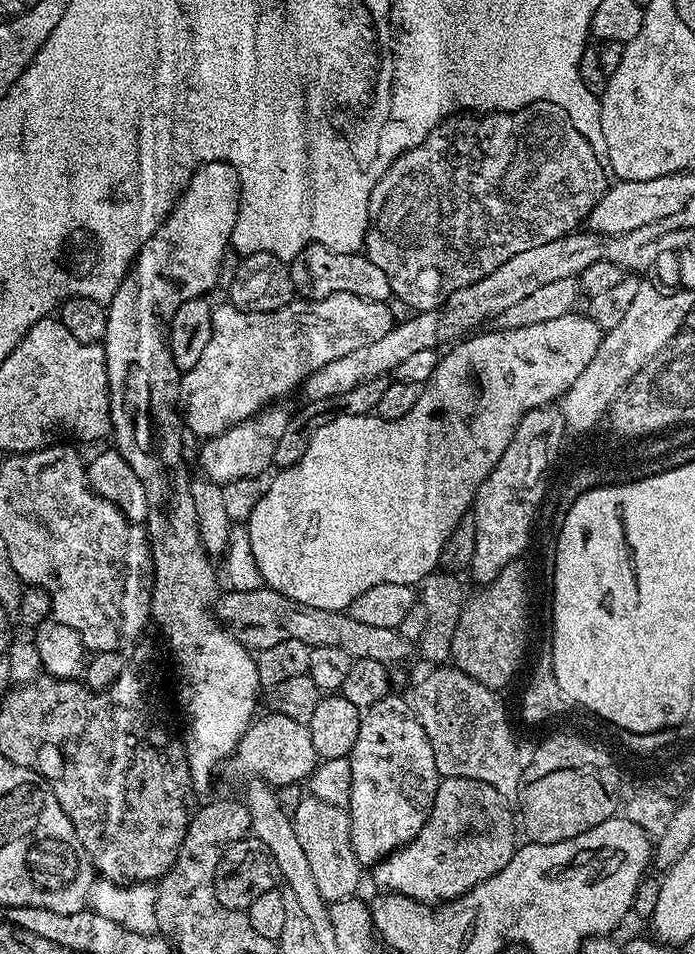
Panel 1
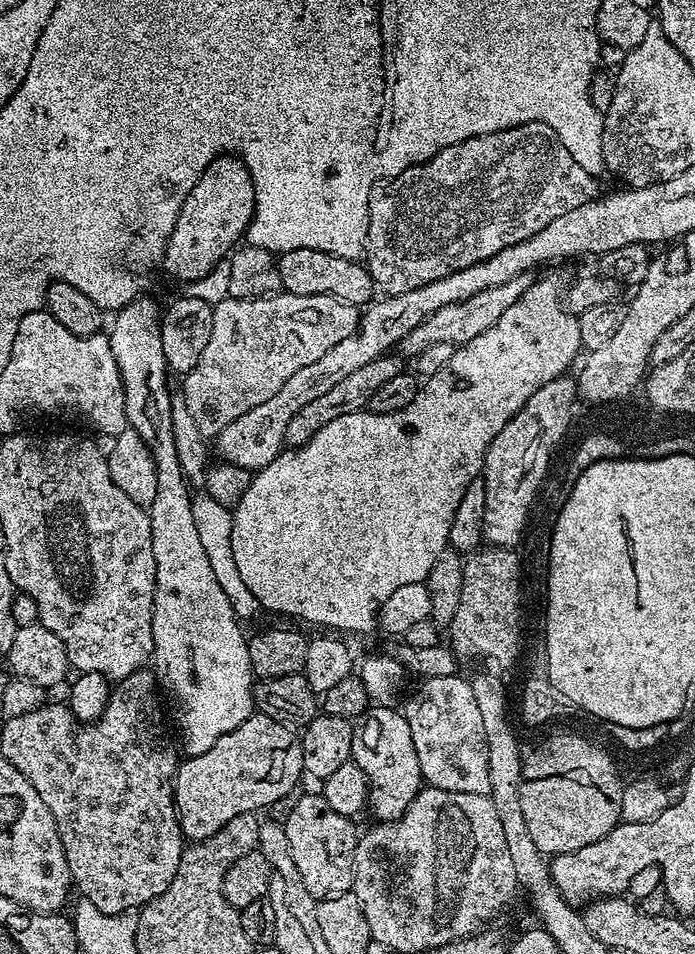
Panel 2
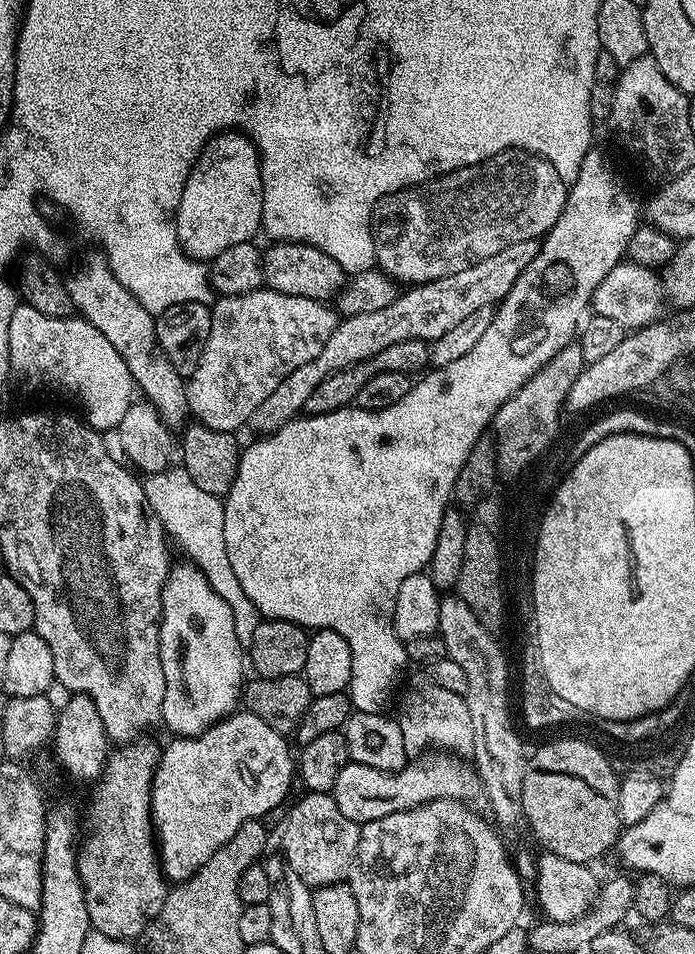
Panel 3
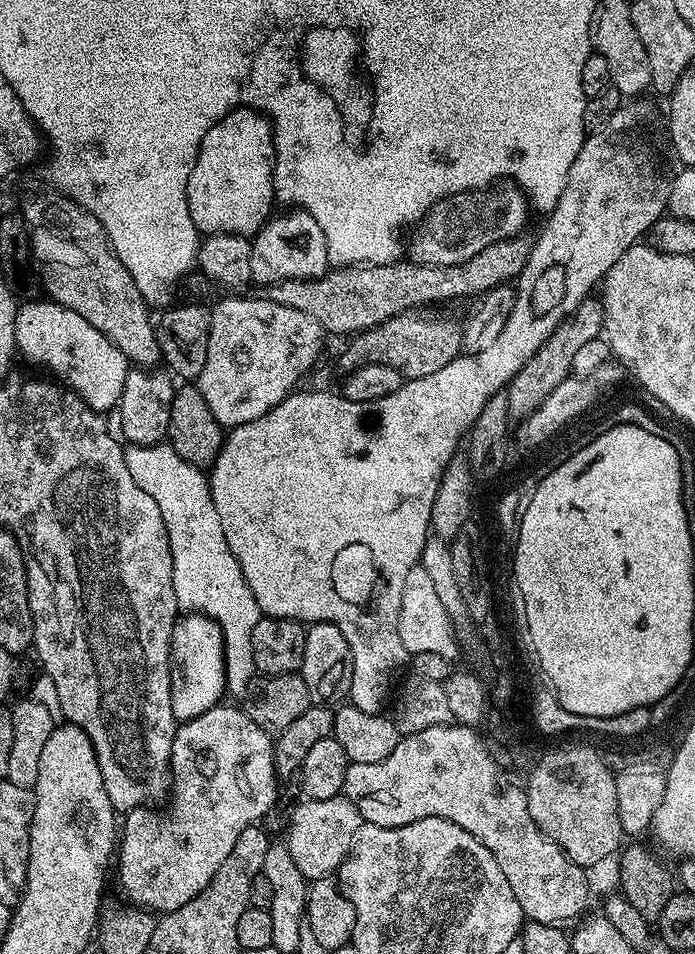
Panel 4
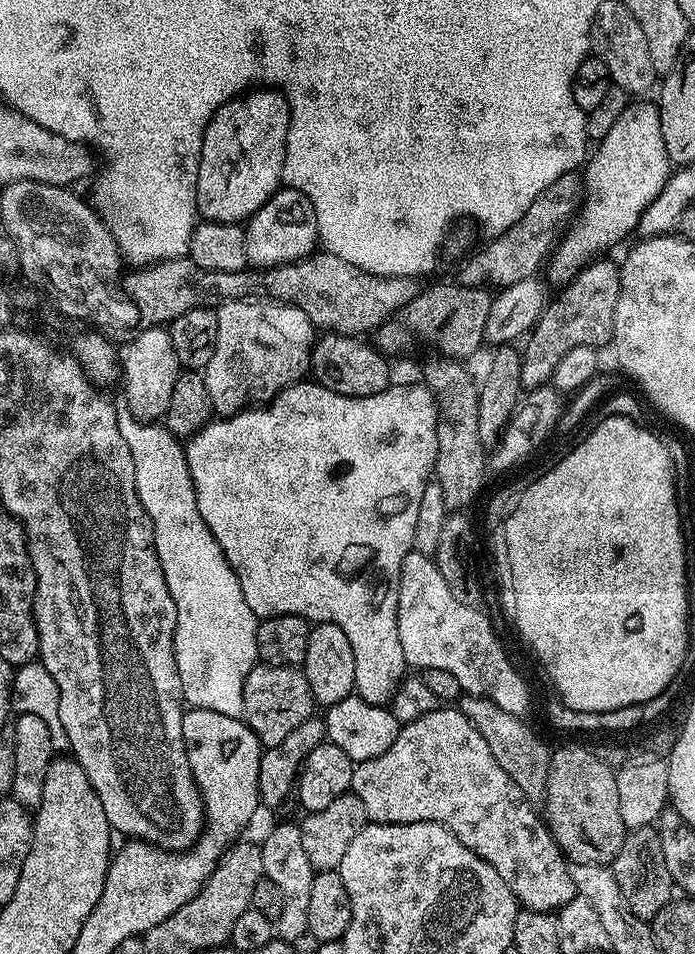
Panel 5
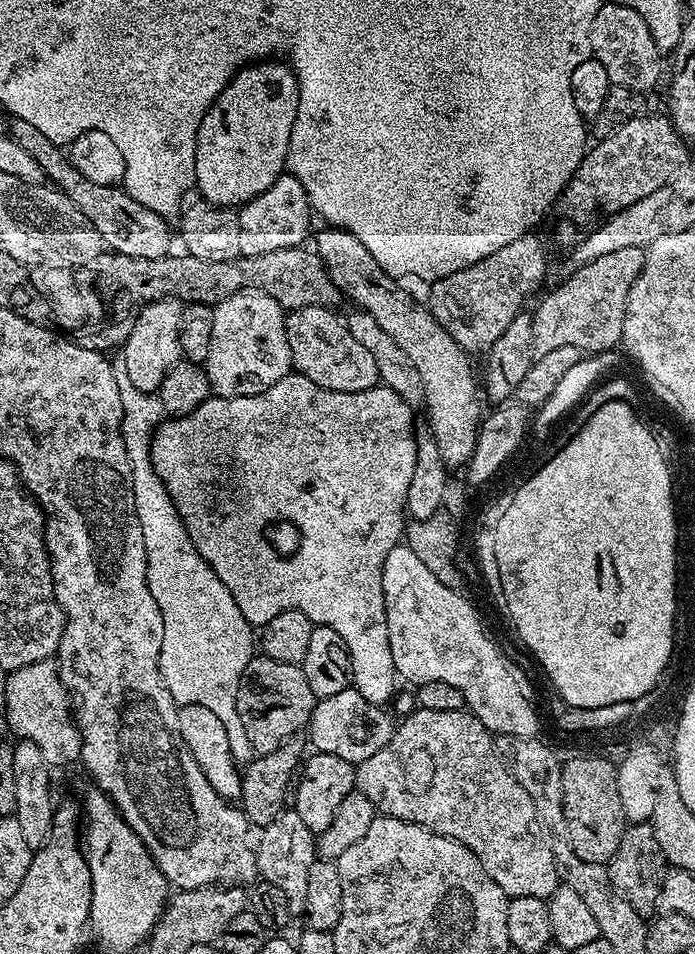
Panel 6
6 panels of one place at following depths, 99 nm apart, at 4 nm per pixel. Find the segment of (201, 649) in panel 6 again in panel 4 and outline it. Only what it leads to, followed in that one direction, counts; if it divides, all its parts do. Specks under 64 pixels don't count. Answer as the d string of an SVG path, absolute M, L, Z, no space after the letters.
M128 444L124 448L126 470L134 477L134 482L154 498L158 510L162 510L162 522L166 522L166 534L170 542L172 555L172 573L174 574L174 594L176 603L181 609L191 610L196 614L209 616L224 635L224 661L226 662L227 691L243 697L248 691L248 683L257 675L254 666L254 650L250 647L250 634L254 626L258 626L261 610L246 578L242 574L242 566L234 558L230 546L226 542L226 534L222 534L222 522L218 518L218 510L214 510L214 498L209 477L201 469L195 468L182 454L173 450L171 444Z

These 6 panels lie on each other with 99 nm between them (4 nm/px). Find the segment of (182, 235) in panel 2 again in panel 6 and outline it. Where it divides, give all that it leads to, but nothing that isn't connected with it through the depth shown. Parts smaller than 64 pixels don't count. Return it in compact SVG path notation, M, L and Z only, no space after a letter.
M269 58L241 68L202 118L196 143L195 191L200 191L204 195L201 197L209 204L236 210L258 198L258 194L270 190L278 177L285 175L290 134L294 130L297 114L298 82L287 63Z

